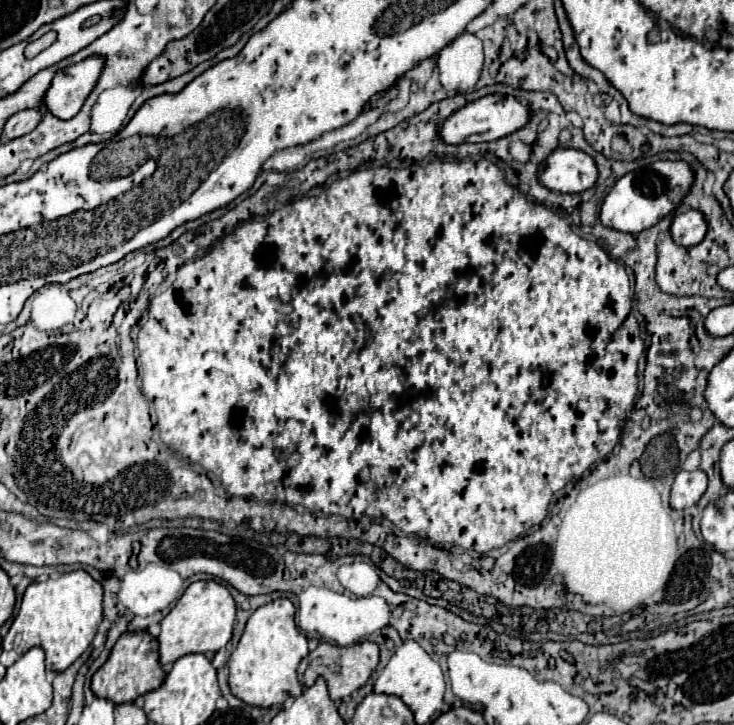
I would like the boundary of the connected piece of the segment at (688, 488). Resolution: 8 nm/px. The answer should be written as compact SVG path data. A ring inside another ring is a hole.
M702 470L678 472L672 484L672 492L670 492L670 506L674 510L696 506L702 494L706 492L706 484L708 484L708 478L706 478L706 472Z

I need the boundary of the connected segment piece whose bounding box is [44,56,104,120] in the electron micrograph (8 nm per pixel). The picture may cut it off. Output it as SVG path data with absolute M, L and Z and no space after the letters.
M90 56L78 64L64 68L62 72L56 72L44 96L44 108L60 120L70 120L72 116L76 116L84 100L96 86L102 66L102 56Z

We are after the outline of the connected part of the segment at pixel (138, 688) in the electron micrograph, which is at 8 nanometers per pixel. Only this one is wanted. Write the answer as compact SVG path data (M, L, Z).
M132 632L124 634L106 664L92 676L92 692L98 698L106 698L114 704L124 704L124 702L134 702L138 696L156 690L166 678L166 672L160 666L158 660L158 640L152 638L148 632Z

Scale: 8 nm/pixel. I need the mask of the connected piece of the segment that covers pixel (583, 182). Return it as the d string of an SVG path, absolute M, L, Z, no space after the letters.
M556 148L540 166L538 182L560 194L576 194L594 186L598 170L594 160L576 148Z

